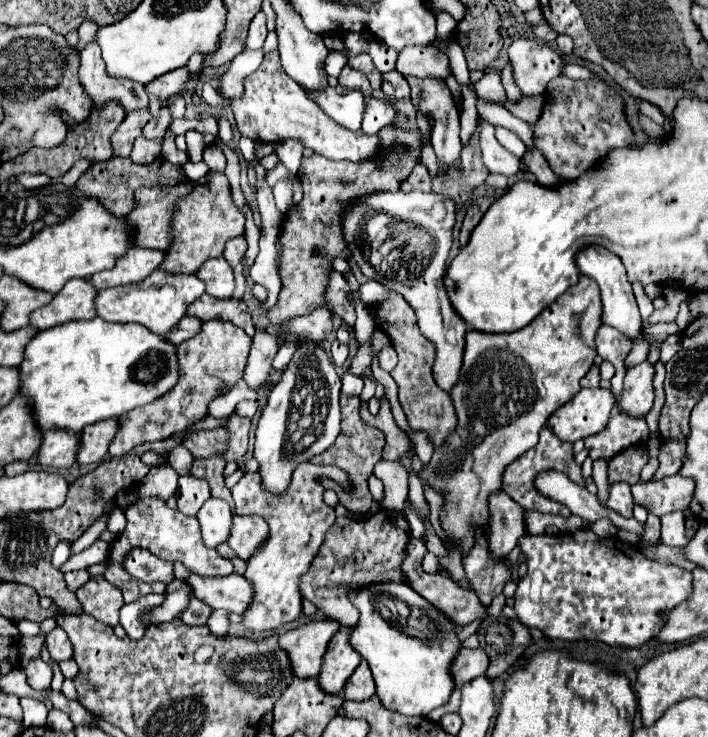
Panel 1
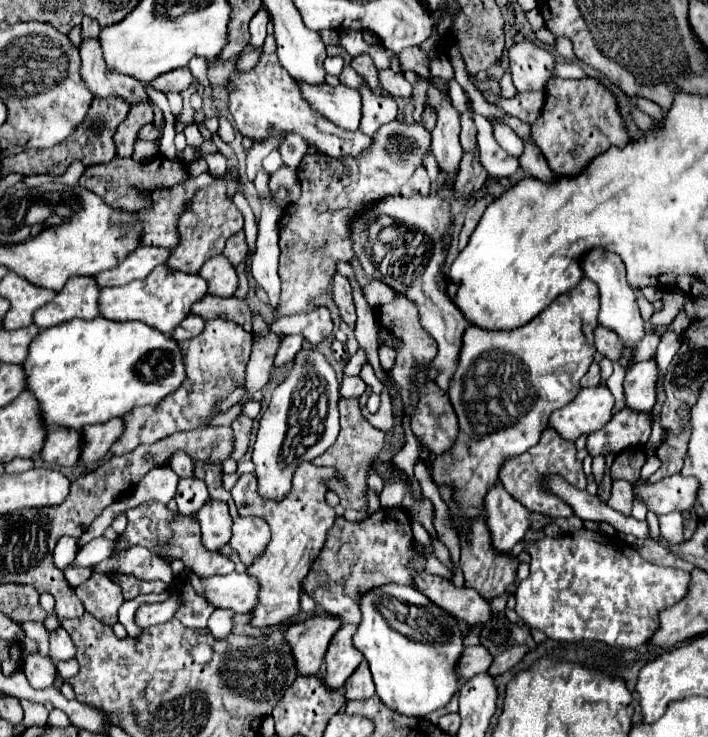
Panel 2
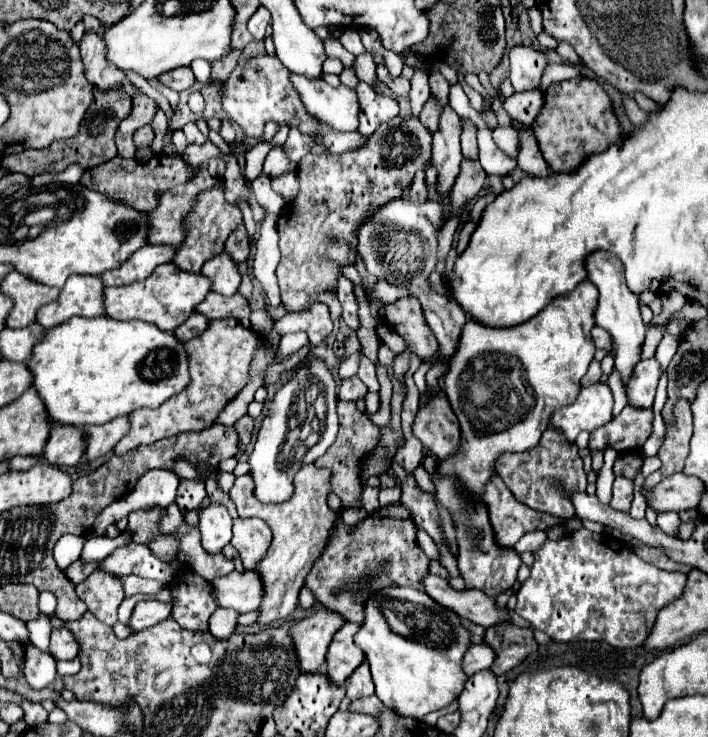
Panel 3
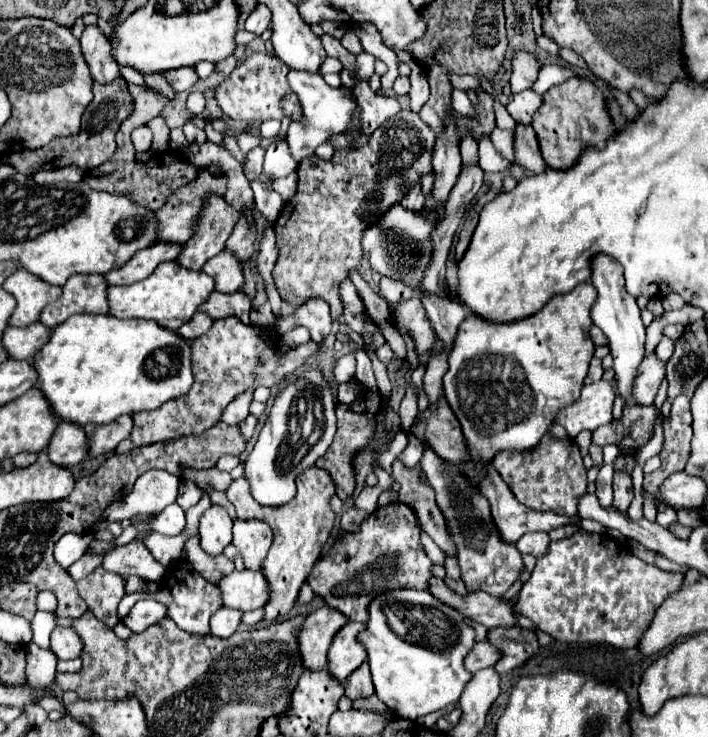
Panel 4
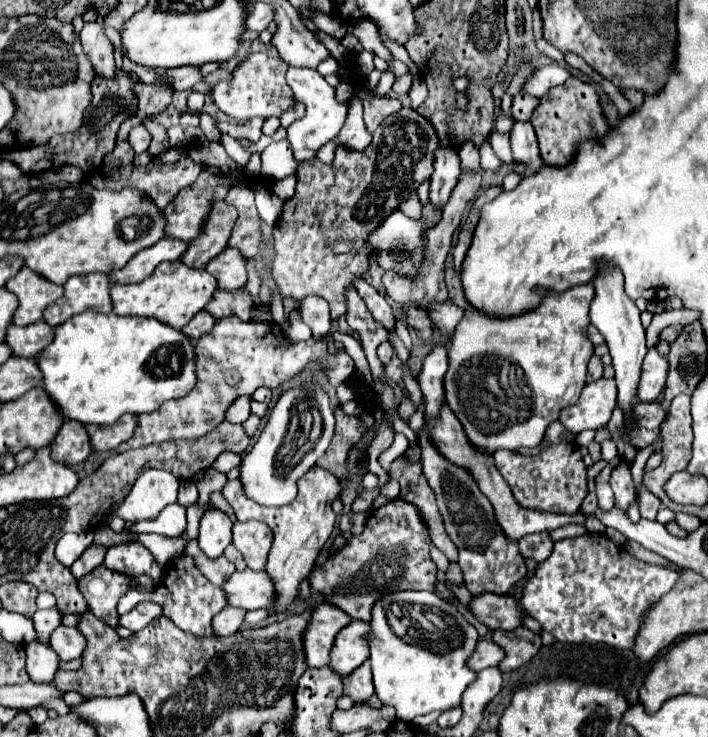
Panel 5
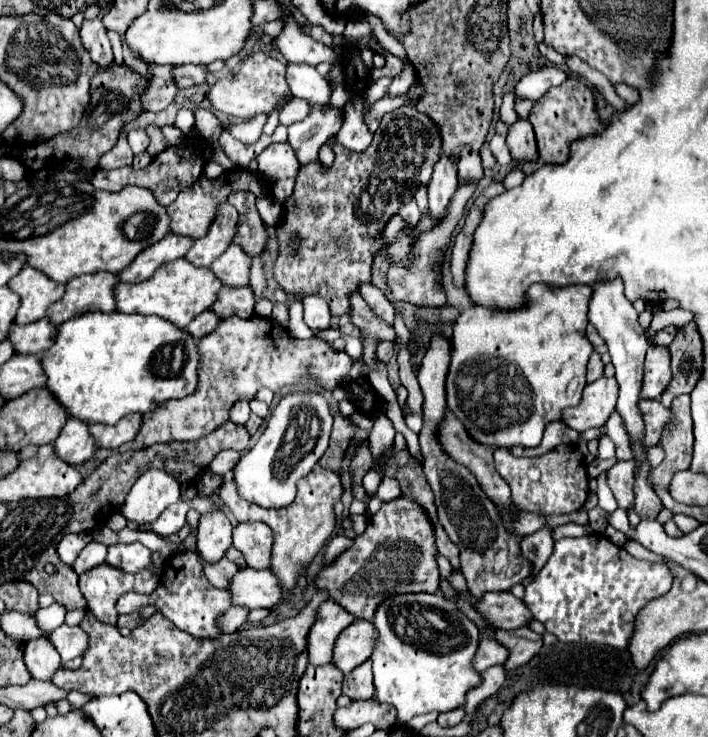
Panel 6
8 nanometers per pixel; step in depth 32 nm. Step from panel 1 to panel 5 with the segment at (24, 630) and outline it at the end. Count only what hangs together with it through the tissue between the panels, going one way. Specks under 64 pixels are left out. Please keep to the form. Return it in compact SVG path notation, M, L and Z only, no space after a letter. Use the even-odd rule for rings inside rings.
M50 608L50 610L38 610L32 618L34 622L34 630L36 630L36 642L49 644L50 632L60 624L62 614L58 612L58 608Z

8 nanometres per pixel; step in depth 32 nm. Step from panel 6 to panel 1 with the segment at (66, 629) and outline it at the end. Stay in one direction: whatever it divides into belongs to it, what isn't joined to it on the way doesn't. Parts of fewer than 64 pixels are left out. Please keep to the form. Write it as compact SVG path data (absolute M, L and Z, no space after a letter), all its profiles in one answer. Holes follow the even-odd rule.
M58 626L46 636L46 648L48 648L52 660L56 660L56 662L72 658L72 644L68 640L68 634Z

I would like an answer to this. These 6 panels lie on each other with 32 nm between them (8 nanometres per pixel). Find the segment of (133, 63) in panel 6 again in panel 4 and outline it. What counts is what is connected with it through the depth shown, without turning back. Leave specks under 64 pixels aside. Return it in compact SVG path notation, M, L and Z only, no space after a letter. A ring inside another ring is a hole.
M149 74L143 75L146 84L152 88L157 89L163 95L168 97L171 101L175 98L176 92L173 88L166 82L162 74Z

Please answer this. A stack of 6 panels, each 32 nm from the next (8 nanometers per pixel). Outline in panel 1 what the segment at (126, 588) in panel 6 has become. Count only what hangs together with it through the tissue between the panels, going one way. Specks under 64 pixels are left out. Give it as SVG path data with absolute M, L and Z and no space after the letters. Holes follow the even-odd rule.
M104 576L88 580L88 584L84 584L84 588L80 588L76 592L76 596L86 614L94 616L96 620L100 620L108 626L118 624L120 608L124 606L124 598L116 586L112 586L104 580Z

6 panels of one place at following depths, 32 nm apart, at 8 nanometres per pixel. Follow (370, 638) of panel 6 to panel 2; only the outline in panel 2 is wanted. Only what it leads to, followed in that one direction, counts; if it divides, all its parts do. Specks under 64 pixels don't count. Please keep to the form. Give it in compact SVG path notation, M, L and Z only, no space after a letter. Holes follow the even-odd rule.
M344 624L332 638L326 658L324 658L324 672L322 680L330 690L342 688L344 682L350 678L354 668L364 660L356 648L352 648L352 632L356 626Z

